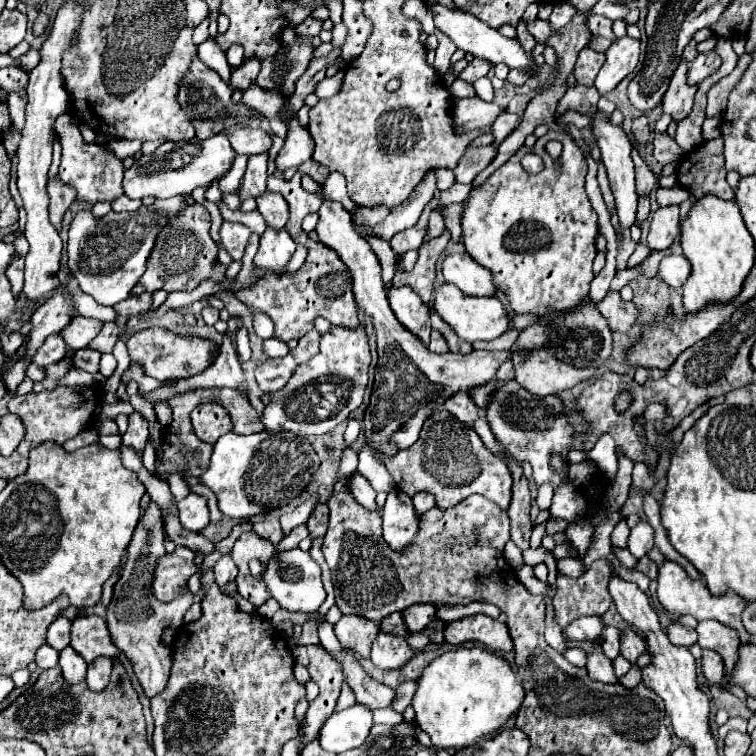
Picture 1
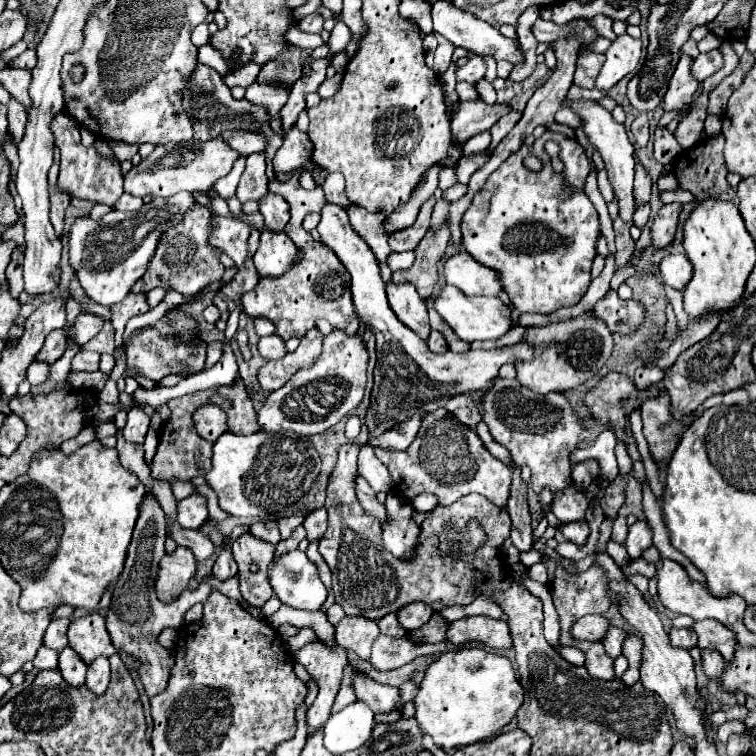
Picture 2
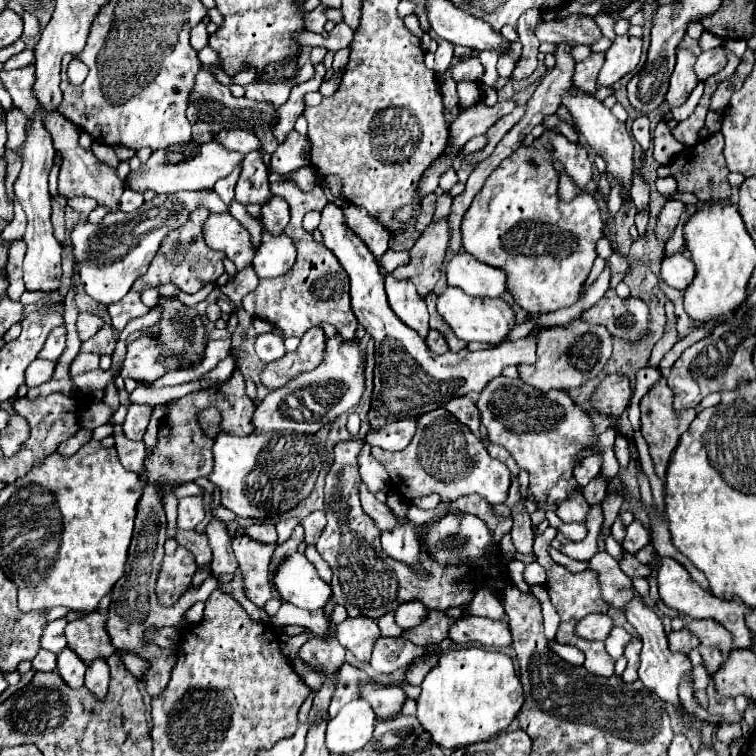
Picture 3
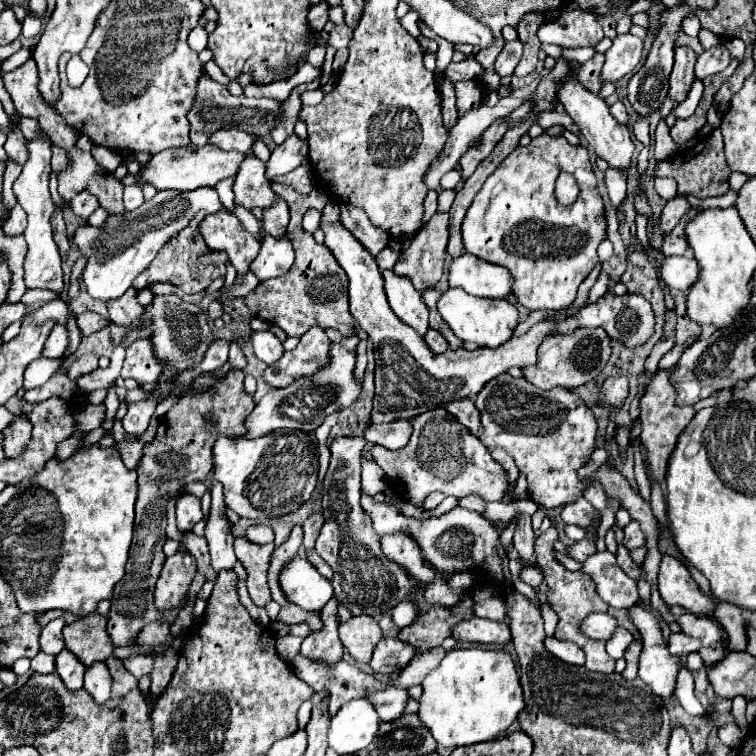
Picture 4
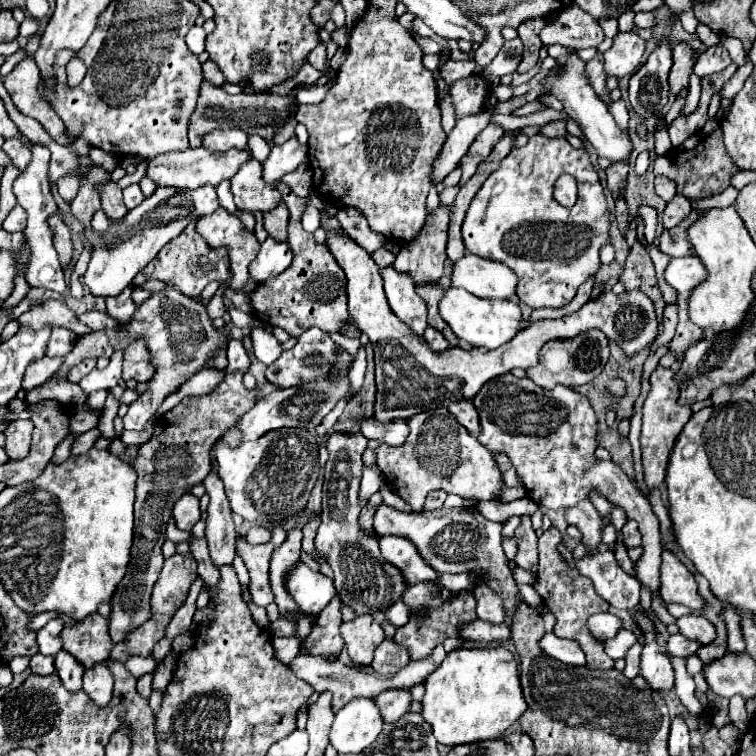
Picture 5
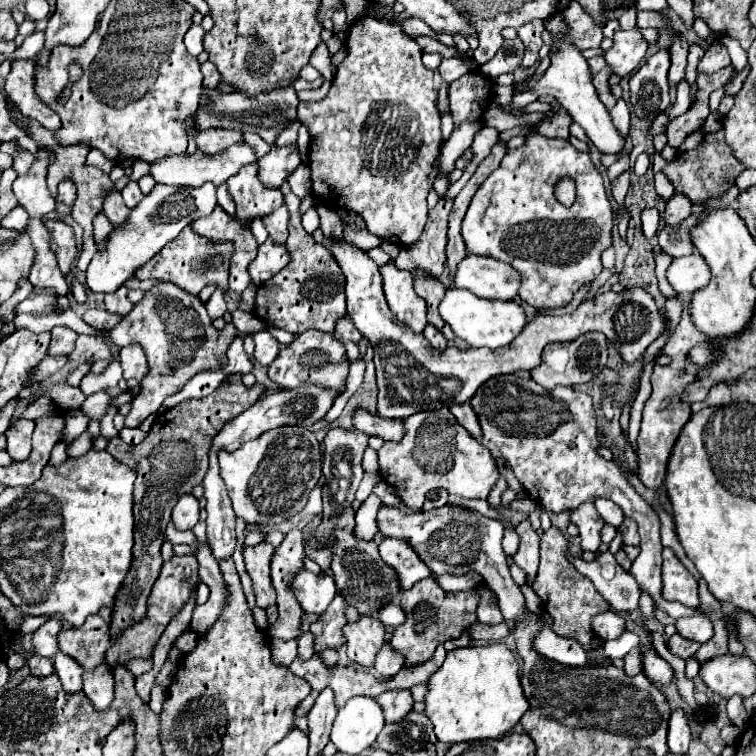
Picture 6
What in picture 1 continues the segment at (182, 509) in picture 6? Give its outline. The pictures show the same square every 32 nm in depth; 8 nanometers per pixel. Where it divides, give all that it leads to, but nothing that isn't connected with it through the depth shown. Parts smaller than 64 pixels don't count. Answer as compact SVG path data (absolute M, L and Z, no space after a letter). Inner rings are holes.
M190 494L184 500L178 502L178 512L180 512L180 524L186 530L192 532L200 532L208 526L210 518L208 518L208 506L206 506L206 498L198 496L198 494Z

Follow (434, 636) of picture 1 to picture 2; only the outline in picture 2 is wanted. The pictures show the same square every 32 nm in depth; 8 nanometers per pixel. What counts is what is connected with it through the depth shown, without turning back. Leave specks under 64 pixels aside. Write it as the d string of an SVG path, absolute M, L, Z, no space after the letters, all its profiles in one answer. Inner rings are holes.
M434 612L432 618L422 628L412 630L406 636L414 642L420 642L420 644L424 644L424 642L442 642L442 640L446 640L448 626L450 626L450 622L440 612Z

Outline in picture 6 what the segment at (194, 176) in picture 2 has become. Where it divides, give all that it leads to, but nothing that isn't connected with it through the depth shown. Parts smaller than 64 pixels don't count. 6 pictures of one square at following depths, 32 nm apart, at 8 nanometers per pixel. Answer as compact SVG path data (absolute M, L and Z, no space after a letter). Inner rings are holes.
M242 142L242 144L232 144L224 152L218 152L212 156L204 156L202 152L194 152L190 156L186 156L186 154L166 156L164 160L156 160L156 164L152 164L150 176L154 176L154 180L160 184L202 186L204 182L212 182L214 186L220 186L224 180L228 180L228 176L236 174L242 166L252 164L252 162L256 162L256 150L248 142Z

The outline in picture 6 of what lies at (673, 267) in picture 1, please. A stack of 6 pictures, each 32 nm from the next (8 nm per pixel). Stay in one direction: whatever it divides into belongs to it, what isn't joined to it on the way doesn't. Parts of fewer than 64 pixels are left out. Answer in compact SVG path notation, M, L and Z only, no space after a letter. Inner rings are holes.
M698 252L684 258L674 258L666 276L678 294L694 294L710 282L708 264Z

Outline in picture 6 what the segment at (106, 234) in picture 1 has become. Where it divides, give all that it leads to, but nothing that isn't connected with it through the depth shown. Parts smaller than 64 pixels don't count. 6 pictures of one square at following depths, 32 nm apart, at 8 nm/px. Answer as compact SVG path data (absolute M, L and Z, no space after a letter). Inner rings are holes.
M156 184L150 194L142 198L142 202L134 208L128 226L112 228L108 234L108 248L104 254L94 254L88 270L86 270L86 286L94 292L114 292L124 284L126 278L134 276L134 272L146 264L164 244L174 240L184 226L192 220L208 216L216 206L216 188L214 184L202 184L200 188L180 188L168 184Z

